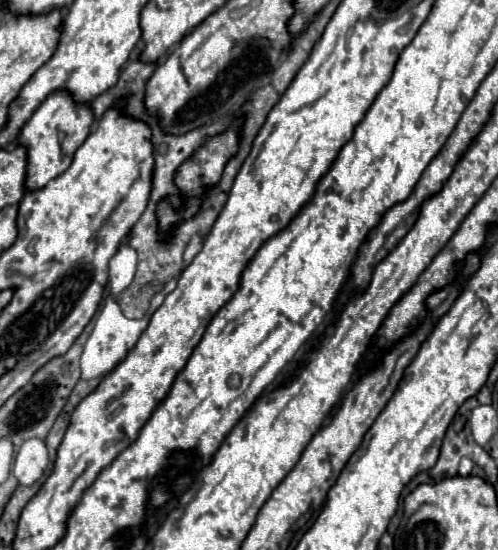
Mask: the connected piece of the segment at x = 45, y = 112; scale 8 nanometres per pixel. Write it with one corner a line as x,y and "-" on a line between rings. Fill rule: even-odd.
58,90
50,94
38,110
30,116
30,120
24,124
20,136
18,136
18,146
26,148
26,188
28,190
40,190
46,186
50,180
54,180
58,174
62,174
70,162
78,146
88,138
90,126
94,122
94,114
88,104
76,104
66,90

